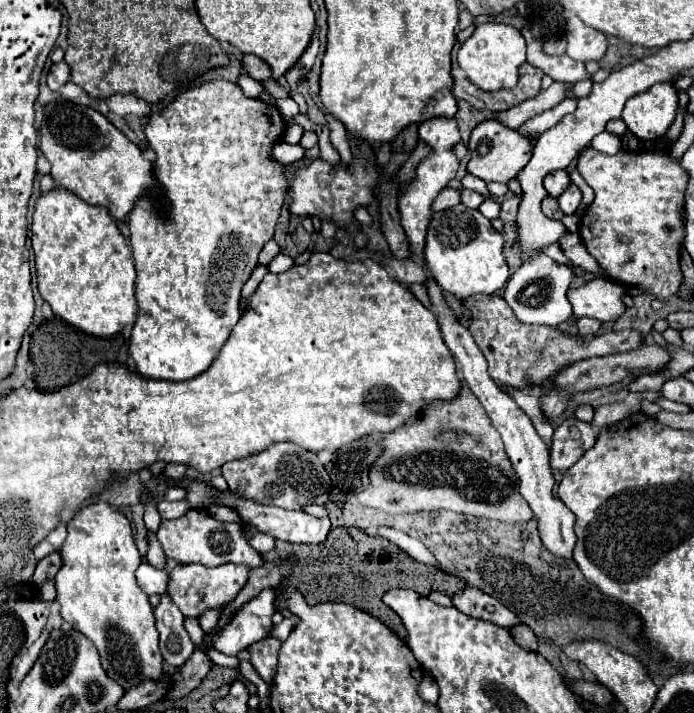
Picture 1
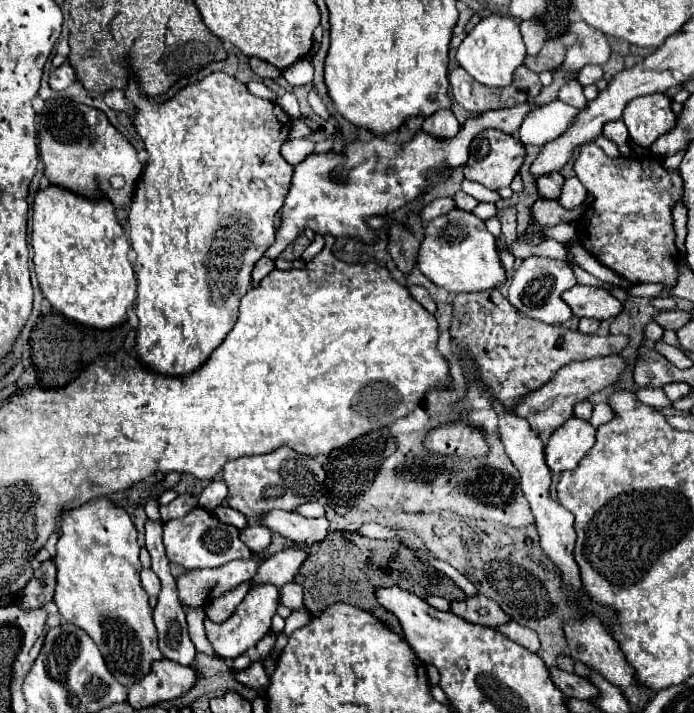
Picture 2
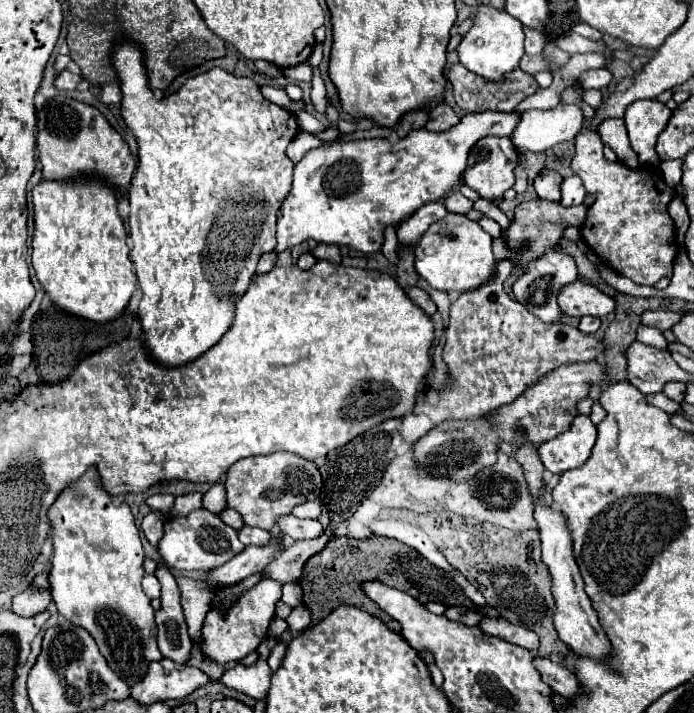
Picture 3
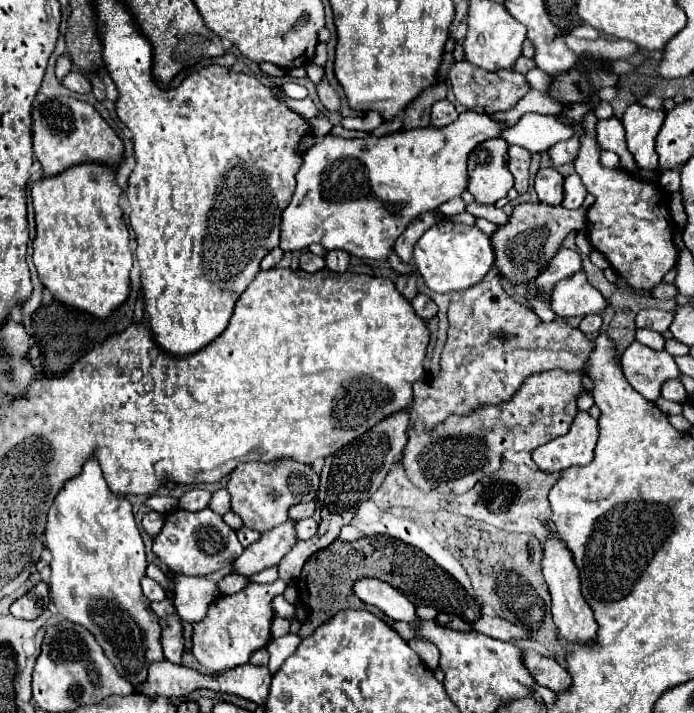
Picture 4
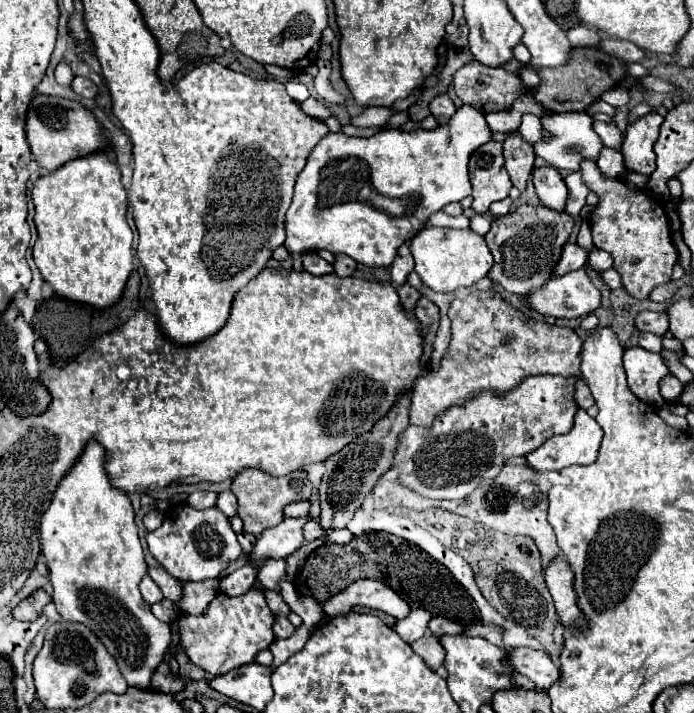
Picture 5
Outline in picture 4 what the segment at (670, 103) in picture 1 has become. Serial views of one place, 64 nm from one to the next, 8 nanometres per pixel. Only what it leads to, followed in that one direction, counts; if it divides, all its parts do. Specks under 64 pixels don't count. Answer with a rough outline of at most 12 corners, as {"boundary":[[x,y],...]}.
{"boundary":[[632,104],[622,118],[628,152],[642,170],[656,170],[654,142],[664,110]]}

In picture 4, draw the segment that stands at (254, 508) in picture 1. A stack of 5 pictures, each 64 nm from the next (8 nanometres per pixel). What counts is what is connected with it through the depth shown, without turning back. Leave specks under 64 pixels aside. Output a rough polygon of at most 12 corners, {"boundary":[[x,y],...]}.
{"boundary":[[314,518],[298,520],[298,538],[310,540],[318,532]]}

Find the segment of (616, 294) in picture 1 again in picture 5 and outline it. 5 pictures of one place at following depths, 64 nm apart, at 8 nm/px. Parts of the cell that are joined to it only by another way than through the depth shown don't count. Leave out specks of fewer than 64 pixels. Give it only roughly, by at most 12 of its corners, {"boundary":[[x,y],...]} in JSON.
{"boundary":[[584,268],[552,278],[524,304],[580,318],[600,306]]}

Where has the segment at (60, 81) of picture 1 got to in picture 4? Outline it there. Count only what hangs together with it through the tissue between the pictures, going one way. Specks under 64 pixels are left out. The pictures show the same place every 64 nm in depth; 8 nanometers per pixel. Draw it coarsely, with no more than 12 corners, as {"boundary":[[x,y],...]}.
{"boundary":[[70,72],[62,80],[78,94],[90,94],[90,84],[80,72]]}

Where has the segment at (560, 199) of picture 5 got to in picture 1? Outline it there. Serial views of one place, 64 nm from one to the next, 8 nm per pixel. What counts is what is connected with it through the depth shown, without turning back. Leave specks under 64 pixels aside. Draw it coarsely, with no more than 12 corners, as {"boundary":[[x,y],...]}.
{"boundary":[[566,170],[550,172],[544,188],[552,198],[558,198],[570,184]]}

